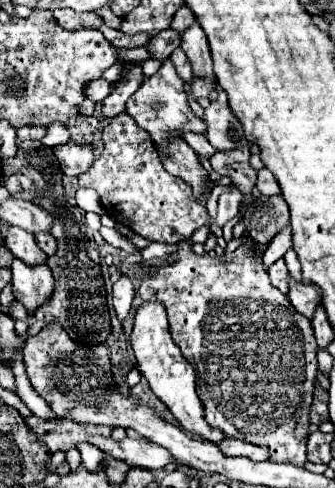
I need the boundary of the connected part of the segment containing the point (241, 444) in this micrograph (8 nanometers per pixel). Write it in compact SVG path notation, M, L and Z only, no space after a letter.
M225 439L219 443L219 449L229 457L247 457L251 461L267 461L267 451L263 451L263 447L255 447L247 441Z

